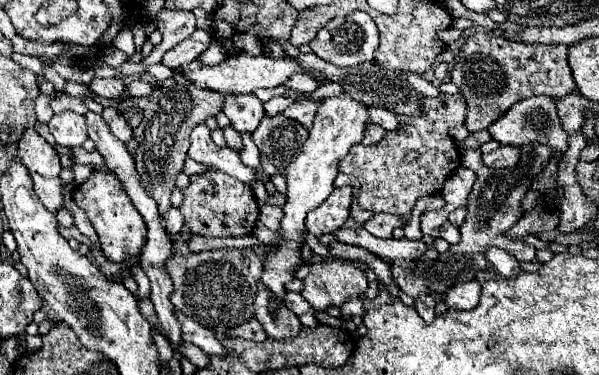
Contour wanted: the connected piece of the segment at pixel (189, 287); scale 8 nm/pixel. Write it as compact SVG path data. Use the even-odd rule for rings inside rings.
M222 248L200 254L174 254L166 262L166 270L174 282L172 304L188 318L204 328L226 334L228 330L254 318L254 298L262 262L252 248Z

